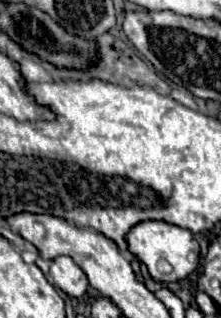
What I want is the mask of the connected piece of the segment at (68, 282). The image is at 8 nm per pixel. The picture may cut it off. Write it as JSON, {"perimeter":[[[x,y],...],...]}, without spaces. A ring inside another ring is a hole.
{"perimeter":[[[55,257],[51,263],[51,277],[53,283],[69,297],[81,297],[89,287],[87,275],[77,267],[71,257]]]}

